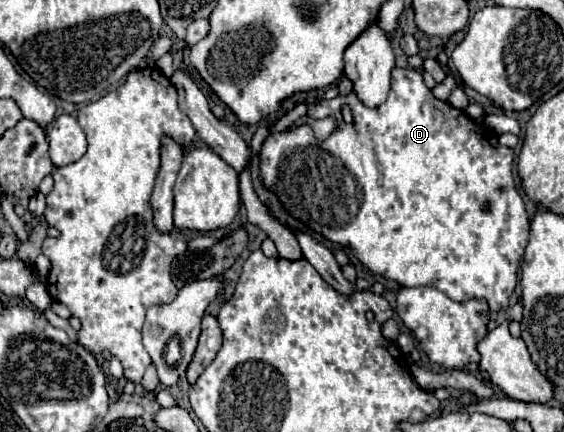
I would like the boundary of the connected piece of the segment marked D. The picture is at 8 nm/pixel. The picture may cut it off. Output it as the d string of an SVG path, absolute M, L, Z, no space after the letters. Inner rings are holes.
M395 68L393 76L391 76L391 92L385 104L381 104L379 108L367 108L363 106L355 94L347 94L347 96L337 96L333 100L325 100L317 106L309 106L309 116L321 120L327 116L335 116L339 122L337 132L333 132L327 140L319 142L313 134L311 126L299 126L297 130L291 132L279 132L279 134L271 134L263 148L261 148L261 178L265 182L265 186L273 192L279 194L283 206L305 224L305 228L309 232L317 232L325 238L329 238L331 242L349 246L353 250L353 254L357 256L359 262L363 262L369 270L373 270L375 274L387 276L395 282L399 282L401 286L433 286L441 292L445 292L449 298L463 302L463 300L471 300L471 298L485 298L489 302L491 312L497 312L501 308L507 306L509 296L513 294L515 286L517 286L517 272L521 266L521 258L523 258L523 250L527 246L529 240L529 216L525 210L525 202L515 186L515 178L513 178L513 150L507 146L501 146L497 142L497 134L493 130L487 128L485 134L485 126L473 122L463 110L453 108L449 102L437 100L431 90L423 84L423 76L419 70L413 68ZM341 104L349 104L351 112L353 112L353 124L345 124L341 118ZM489 204L489 212L483 210L483 206Z

